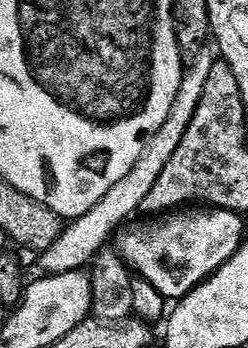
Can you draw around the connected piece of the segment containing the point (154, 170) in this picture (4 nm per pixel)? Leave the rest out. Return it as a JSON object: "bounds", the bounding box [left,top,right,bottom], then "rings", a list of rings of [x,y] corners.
{"bounds":[39,75,200,276],"rings":[[[182,75],[179,92],[171,106],[171,112],[167,114],[167,122],[163,122],[161,129],[149,137],[143,154],[135,162],[127,178],[123,178],[123,182],[115,182],[115,186],[111,186],[111,190],[103,194],[100,202],[91,206],[91,210],[87,210],[87,214],[83,214],[78,220],[68,221],[62,227],[59,238],[51,242],[47,251],[40,253],[39,268],[44,275],[58,276],[68,272],[80,272],[86,266],[92,265],[98,254],[106,247],[105,242],[112,238],[113,231],[124,220],[132,221],[134,219],[132,216],[141,212],[143,198],[147,198],[155,182],[159,182],[159,174],[163,174],[163,166],[171,162],[171,154],[175,154],[179,142],[183,142],[183,134],[187,134],[187,126],[191,126],[191,118],[199,106],[200,97],[200,87],[196,83],[192,84],[189,75]]]}

